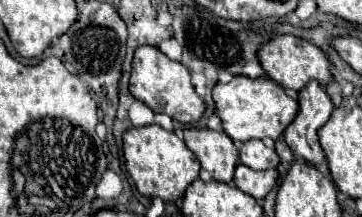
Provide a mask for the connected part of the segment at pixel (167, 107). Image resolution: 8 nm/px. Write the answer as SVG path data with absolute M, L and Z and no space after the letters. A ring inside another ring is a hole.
M145 45L135 51L129 93L137 101L143 101L147 107L151 107L153 113L165 113L185 125L193 125L205 115L205 101L195 93L191 73L181 63L171 61L165 53L151 45Z

